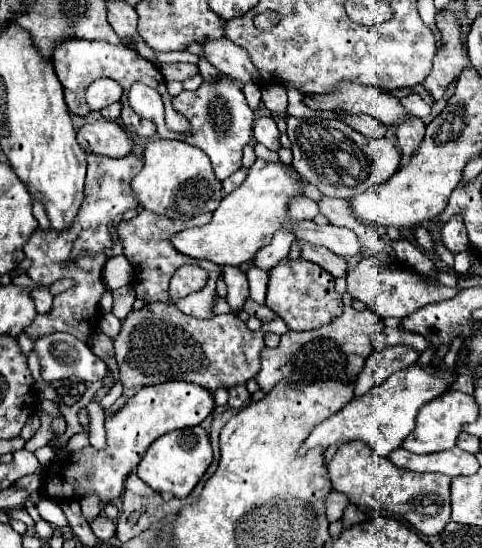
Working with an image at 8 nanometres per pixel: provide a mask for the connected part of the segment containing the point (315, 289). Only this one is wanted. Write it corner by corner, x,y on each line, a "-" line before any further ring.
284,258
268,274
270,274
270,282
268,282
266,306
274,310
290,330
294,332
314,330
332,322
342,314
344,306
340,294
334,290
334,278
330,278
330,274
322,270
318,264
306,260
290,262

